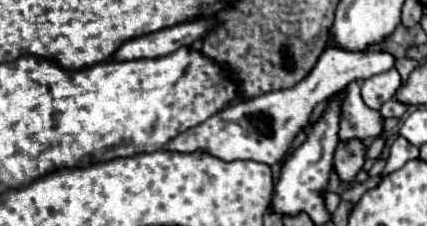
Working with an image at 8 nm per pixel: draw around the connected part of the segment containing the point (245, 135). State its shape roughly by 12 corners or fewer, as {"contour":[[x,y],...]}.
{"contour":[[329,47],[293,89],[211,115],[173,153],[275,165],[313,107],[395,67],[389,51]]}

